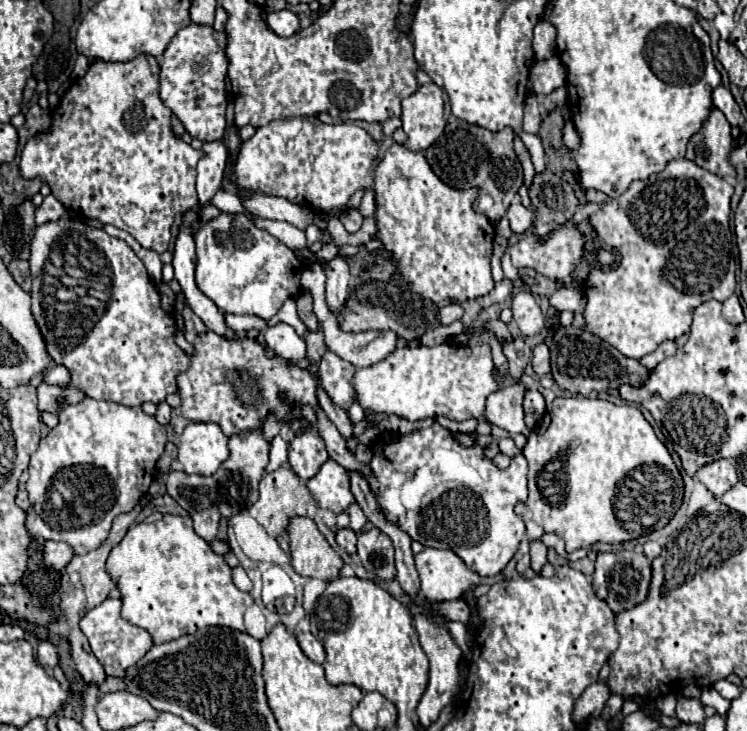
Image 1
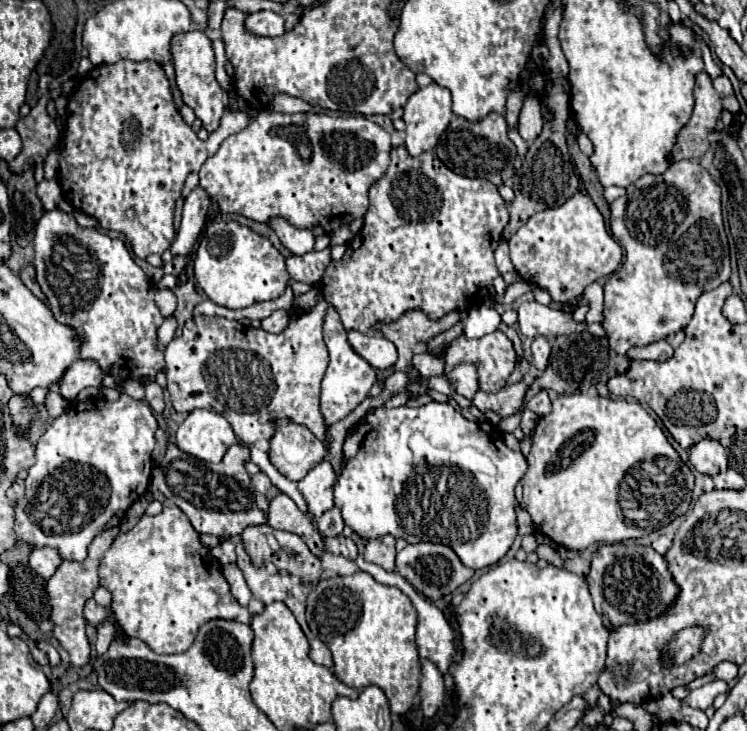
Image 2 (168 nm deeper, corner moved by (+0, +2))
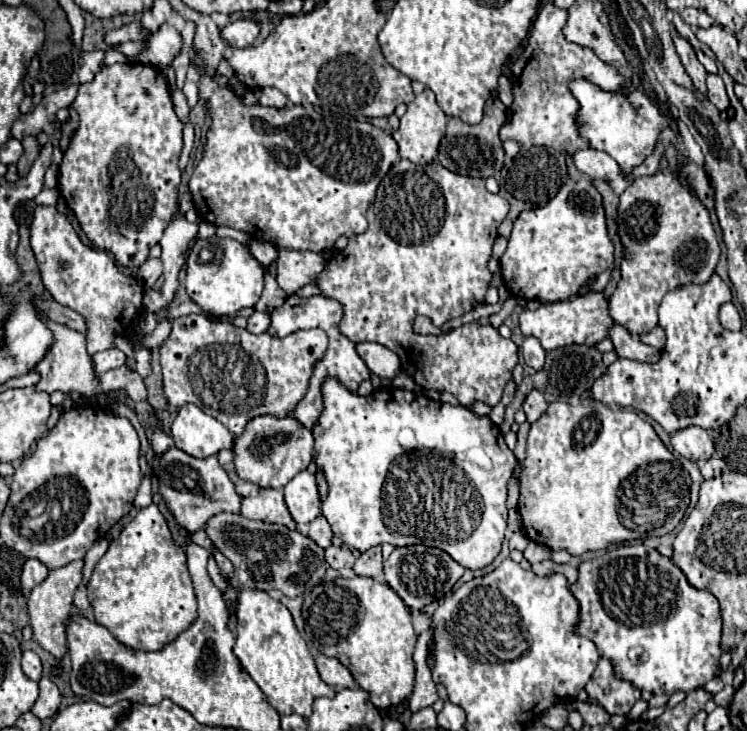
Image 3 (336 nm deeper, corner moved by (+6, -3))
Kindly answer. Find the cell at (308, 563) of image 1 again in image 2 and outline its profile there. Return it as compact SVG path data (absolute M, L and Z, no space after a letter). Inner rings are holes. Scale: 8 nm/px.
M284 492L270 500L270 506L266 510L266 522L276 530L288 530L298 534L314 554L322 556L324 544L320 532L316 530L312 520L294 504L294 500L288 498Z

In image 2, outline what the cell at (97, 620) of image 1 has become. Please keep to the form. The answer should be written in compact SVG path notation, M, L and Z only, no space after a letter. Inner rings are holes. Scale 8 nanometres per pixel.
M94 598L86 600L86 606L84 606L84 618L86 618L90 624L94 624L94 626L98 626L104 618L108 618L108 620L114 622L114 618L112 618L112 610L110 610L110 608L102 608L102 606L98 606L98 604L94 602Z

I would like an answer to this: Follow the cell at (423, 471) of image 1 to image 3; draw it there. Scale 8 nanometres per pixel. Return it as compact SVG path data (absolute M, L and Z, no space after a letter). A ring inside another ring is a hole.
M328 379L322 385L322 397L324 397L324 411L312 429L312 433L314 433L314 461L318 467L322 467L322 471L326 473L326 479L328 479L328 497L322 503L322 515L328 519L334 535L338 535L348 547L358 549L360 553L368 551L370 547L374 547L378 543L392 543L396 547L424 543L428 547L438 547L438 549L446 551L456 563L460 563L466 569L482 569L496 559L496 555L502 549L504 531L506 531L506 519L508 519L506 485L508 485L512 471L516 467L516 457L506 447L504 435L500 433L500 429L488 417L474 415L472 411L468 411L460 405L454 407L450 403L432 401L432 399L424 397L422 393L402 391L402 389L394 389L394 387L374 391L368 397L360 397L356 393L350 393L336 379Z

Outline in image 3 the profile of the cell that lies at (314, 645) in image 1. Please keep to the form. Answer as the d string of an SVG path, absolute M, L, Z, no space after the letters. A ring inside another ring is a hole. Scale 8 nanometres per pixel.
M318 653L314 661L316 661L316 669L318 669L322 681L328 683L330 687L334 687L336 691L346 689L346 687L358 687L352 679L350 671L338 659L332 659L332 657Z

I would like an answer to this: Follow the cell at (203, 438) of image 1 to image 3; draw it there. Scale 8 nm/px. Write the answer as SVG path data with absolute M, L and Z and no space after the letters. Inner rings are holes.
M196 405L180 407L170 435L178 449L196 459L206 459L222 449L234 449L234 435Z

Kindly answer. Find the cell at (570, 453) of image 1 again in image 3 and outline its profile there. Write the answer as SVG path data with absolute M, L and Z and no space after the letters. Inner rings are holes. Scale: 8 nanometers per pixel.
M596 399L578 405L556 401L530 427L524 471L520 475L518 513L526 535L552 551L566 549L570 555L582 555L612 543L666 535L684 517L688 501L688 471L664 447L652 425L632 409L610 409Z

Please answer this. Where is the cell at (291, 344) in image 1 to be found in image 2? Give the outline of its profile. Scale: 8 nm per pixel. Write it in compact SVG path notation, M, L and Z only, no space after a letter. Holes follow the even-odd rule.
M274 310L268 318L262 320L262 328L266 332L278 334L280 330L284 330L284 326L288 326L288 322L290 322L290 312L286 312L286 310Z

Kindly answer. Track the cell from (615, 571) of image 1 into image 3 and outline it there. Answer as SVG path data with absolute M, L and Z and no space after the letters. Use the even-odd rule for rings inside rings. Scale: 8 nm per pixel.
M622 543L616 545L608 551L604 551L602 555L582 561L580 563L580 577L574 585L570 585L570 591L574 593L574 597L580 601L580 623L578 623L578 633L592 639L600 651L602 657L608 657L614 665L614 673L618 679L624 681L632 681L638 689L646 689L652 693L674 693L674 691L694 691L698 687L702 687L704 683L708 683L712 677L716 677L720 673L718 669L718 659L722 655L720 651L720 635L722 635L722 619L720 619L720 607L714 595L710 595L708 591L698 591L694 587L690 587L688 579L684 577L684 573L668 559L658 555L656 549L650 549L642 543Z

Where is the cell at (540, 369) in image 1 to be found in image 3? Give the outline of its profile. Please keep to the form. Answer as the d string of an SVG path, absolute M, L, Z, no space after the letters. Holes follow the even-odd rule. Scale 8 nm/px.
M526 337L522 345L522 355L528 367L540 371L544 367L544 349L536 337Z

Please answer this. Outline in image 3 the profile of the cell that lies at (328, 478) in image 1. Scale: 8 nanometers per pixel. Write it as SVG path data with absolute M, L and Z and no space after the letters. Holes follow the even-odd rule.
M306 469L298 473L286 487L284 487L284 499L290 509L292 519L298 525L310 523L320 515L320 495L318 485L314 477L314 469Z

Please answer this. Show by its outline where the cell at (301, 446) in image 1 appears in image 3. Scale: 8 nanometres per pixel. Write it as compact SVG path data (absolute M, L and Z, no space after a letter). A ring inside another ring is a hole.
M272 415L254 417L246 431L236 437L234 447L234 465L236 473L252 483L258 483L260 487L284 487L294 475L308 469L308 465L314 459L314 437L312 433L302 427L294 417L276 419Z

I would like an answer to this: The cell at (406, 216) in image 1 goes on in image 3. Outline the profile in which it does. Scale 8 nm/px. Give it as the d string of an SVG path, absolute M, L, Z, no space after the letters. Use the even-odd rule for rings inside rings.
M406 159L394 163L376 191L376 201L368 207L368 229L360 235L352 235L346 249L338 251L316 279L316 287L324 297L336 299L344 307L340 331L350 341L376 341L392 349L402 359L402 371L406 371L420 387L452 393L462 405L472 401L484 401L496 405L502 397L504 385L512 379L512 369L518 363L518 347L512 339L504 339L492 327L480 327L476 323L452 329L438 336L414 335L412 319L426 315L436 327L442 327L448 319L460 317L484 303L486 289L490 287L492 273L488 259L492 245L498 237L498 227L508 215L508 203L504 197L490 193L484 187L484 179L462 177L448 171L438 161L426 165L414 165Z

